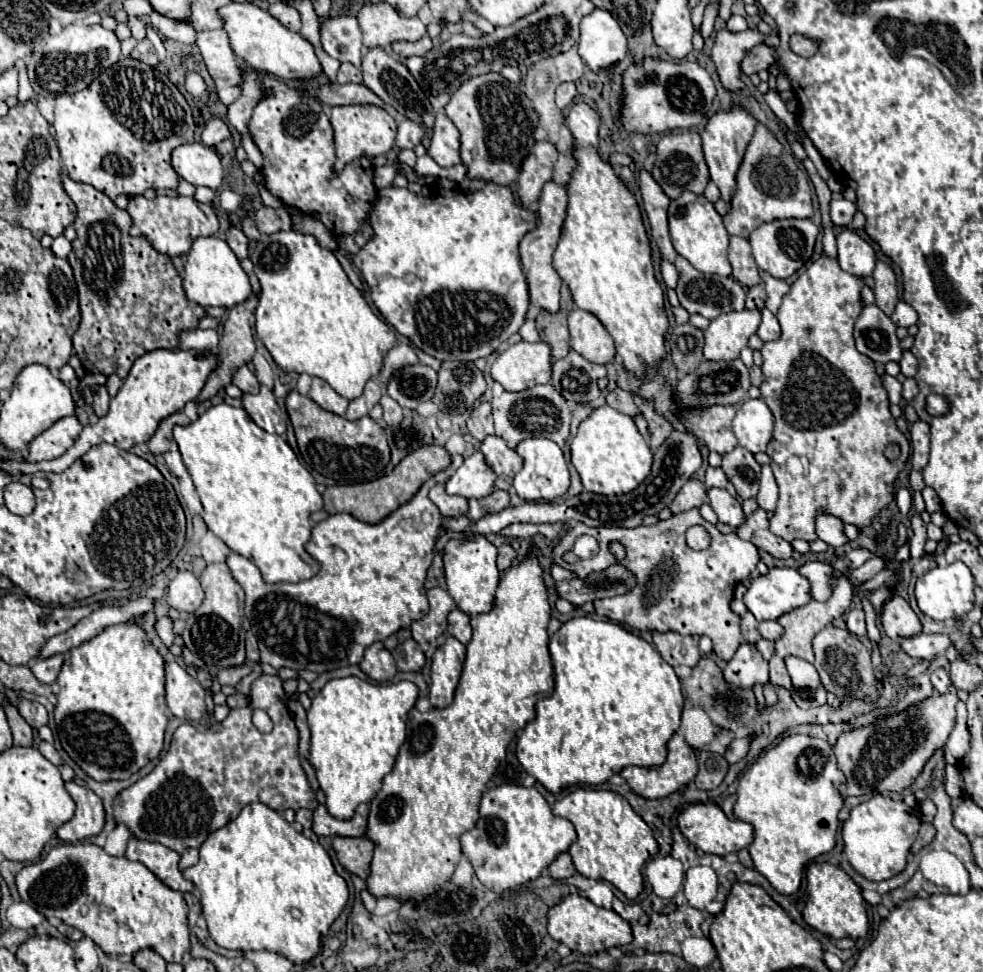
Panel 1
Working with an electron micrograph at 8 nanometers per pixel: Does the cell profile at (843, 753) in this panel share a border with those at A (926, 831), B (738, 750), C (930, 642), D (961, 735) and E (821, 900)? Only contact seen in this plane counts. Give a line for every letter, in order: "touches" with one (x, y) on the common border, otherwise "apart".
A: apart
B: apart
C: apart
D: touches (953, 726)
E: apart

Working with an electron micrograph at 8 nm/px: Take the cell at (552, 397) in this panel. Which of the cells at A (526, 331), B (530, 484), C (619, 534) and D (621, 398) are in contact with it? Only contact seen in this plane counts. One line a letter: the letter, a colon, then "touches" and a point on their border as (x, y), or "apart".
A: apart
B: touches (540, 437)
C: apart
D: apart

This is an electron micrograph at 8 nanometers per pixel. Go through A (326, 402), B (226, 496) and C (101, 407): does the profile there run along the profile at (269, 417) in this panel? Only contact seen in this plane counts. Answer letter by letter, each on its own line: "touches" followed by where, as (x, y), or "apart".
A: apart
B: touches (255, 422)
C: apart

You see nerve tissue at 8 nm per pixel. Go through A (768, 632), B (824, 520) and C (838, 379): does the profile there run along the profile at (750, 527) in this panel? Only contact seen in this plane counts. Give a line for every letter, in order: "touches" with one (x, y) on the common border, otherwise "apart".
A: apart
B: apart
C: touches (774, 533)

